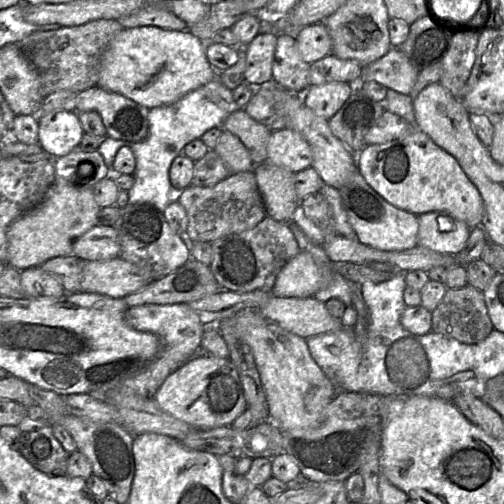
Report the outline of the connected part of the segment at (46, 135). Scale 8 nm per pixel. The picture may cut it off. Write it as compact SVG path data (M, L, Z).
M52 111L38 116L38 144L53 158L79 147L84 130L76 111Z

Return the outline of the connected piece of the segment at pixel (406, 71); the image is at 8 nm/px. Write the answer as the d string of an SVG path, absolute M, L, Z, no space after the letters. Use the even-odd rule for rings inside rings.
M391 47L383 57L362 65L359 80L375 81L388 89L408 95L415 84L418 73L419 71L399 48Z

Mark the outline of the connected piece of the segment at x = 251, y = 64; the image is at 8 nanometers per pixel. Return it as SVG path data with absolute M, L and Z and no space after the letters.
M262 30L244 47L246 55L245 83L260 87L272 79L272 65L277 35L271 30Z

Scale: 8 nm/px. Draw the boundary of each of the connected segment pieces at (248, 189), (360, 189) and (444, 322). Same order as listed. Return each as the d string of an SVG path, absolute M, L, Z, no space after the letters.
M252 170L230 174L226 179L209 187L190 185L181 192L175 193L175 199L182 205L188 216L184 238L189 243L210 243L221 237L249 230L267 216Z
M357 169L338 190L359 242L382 251L404 251L418 246L418 216L387 202L370 187Z
M470 285L448 288L438 306L432 311L432 331L458 340L464 344L477 344L488 337L494 329L489 317L483 291Z

